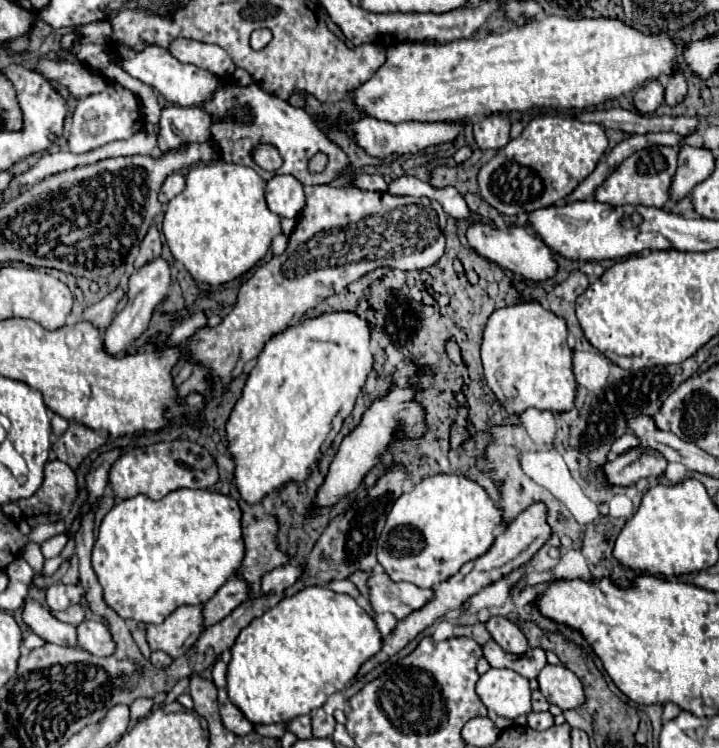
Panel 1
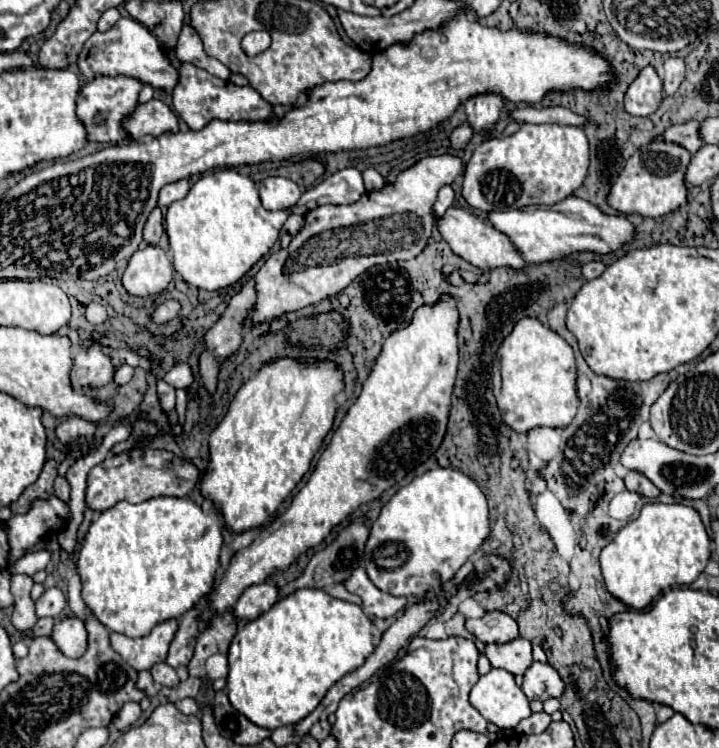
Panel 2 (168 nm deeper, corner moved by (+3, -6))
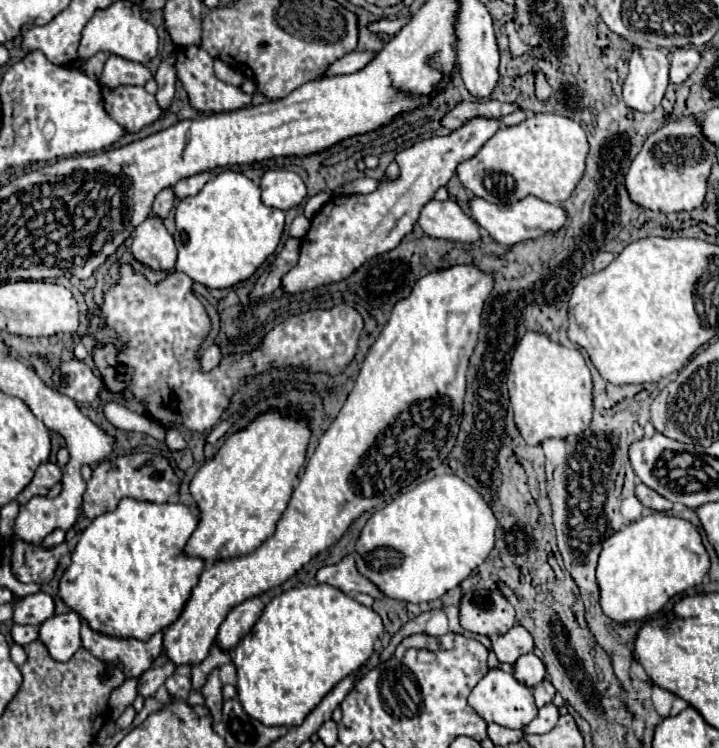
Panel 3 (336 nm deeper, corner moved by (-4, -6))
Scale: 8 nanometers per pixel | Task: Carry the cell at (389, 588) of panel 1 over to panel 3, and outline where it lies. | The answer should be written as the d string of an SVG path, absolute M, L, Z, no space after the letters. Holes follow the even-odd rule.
M346 555L336 565L322 567L316 573L316 579L318 579L318 583L328 583L328 585L332 585L344 593L354 591L354 593L368 593L374 599L386 599L386 595L370 579L364 579L364 575L360 575L352 555Z

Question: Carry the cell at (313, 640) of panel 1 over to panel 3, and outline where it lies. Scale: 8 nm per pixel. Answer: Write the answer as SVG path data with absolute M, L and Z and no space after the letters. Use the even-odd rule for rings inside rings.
M330 585L294 587L274 597L252 631L234 649L238 669L238 699L248 715L264 725L300 725L306 715L324 699L324 695L346 675L358 671L374 653L374 643L382 633L382 619L370 607L364 607Z

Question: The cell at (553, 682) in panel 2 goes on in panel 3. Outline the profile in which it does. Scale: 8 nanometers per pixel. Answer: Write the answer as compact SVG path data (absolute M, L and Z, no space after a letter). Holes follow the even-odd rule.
M528 653L514 663L514 677L532 689L546 679L546 667L534 653Z

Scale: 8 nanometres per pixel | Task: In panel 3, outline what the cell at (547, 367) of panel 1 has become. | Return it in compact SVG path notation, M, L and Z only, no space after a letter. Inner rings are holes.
M528 331L510 363L508 393L514 421L528 445L538 445L546 437L570 437L588 429L592 421L592 379L578 349L568 349L548 335Z

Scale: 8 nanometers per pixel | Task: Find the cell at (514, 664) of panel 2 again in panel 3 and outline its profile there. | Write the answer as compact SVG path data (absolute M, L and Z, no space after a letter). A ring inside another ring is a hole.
M522 625L512 627L506 635L500 635L492 643L492 651L496 653L498 661L500 663L510 663L510 665L514 665L520 655L532 653L532 649L534 649L532 635Z

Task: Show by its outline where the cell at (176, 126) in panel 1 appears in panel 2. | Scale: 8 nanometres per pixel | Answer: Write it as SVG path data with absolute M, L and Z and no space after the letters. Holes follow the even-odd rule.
M159 99L137 103L135 111L121 121L121 127L131 139L141 139L145 135L157 137L165 131L179 131L175 113Z

